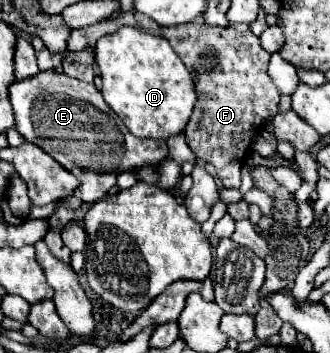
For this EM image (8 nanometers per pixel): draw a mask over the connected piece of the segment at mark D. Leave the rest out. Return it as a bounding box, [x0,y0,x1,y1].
[95,26,197,140]

